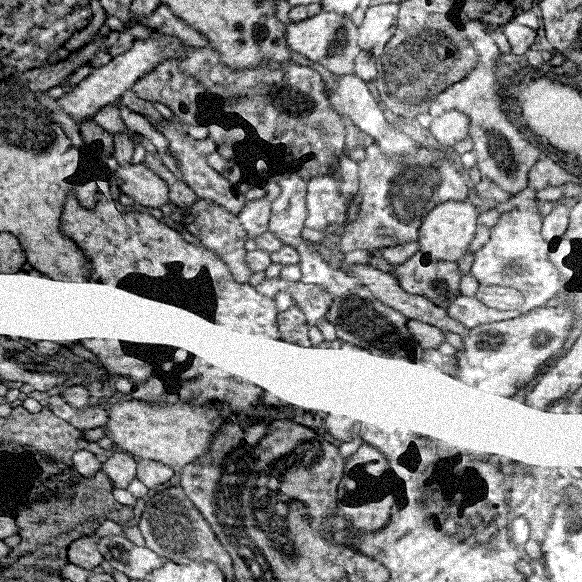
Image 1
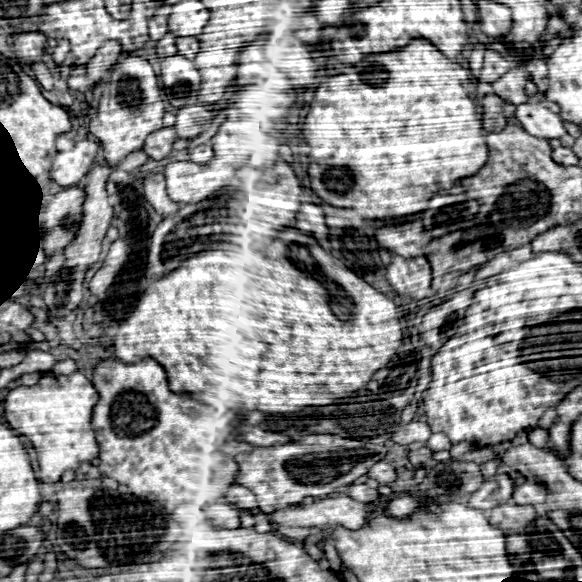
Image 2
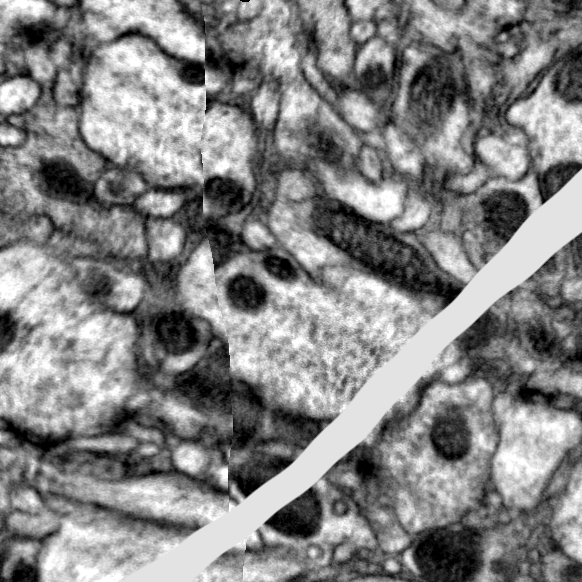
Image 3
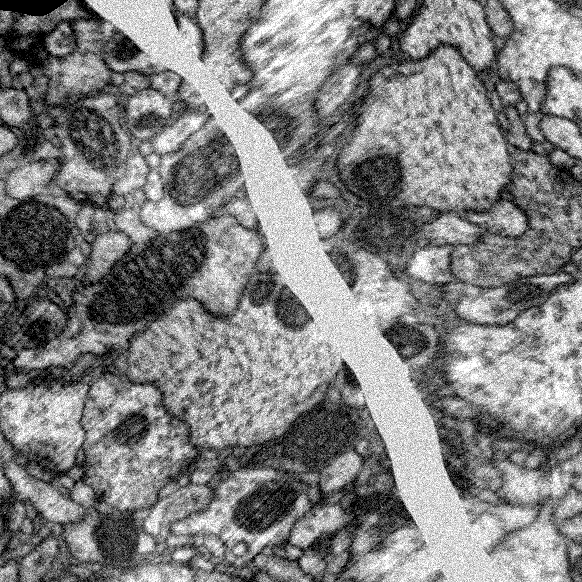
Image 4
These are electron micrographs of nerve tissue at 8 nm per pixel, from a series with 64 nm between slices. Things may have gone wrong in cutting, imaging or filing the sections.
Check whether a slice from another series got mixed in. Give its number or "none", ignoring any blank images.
1

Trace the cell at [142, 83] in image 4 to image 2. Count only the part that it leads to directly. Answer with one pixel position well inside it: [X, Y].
[166, 46]

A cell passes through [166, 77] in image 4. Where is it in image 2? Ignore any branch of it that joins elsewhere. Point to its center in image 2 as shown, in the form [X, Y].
[189, 48]

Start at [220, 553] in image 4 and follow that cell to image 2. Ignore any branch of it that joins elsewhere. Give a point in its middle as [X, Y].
[241, 497]

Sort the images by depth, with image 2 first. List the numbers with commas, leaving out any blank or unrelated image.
2, 3, 4

